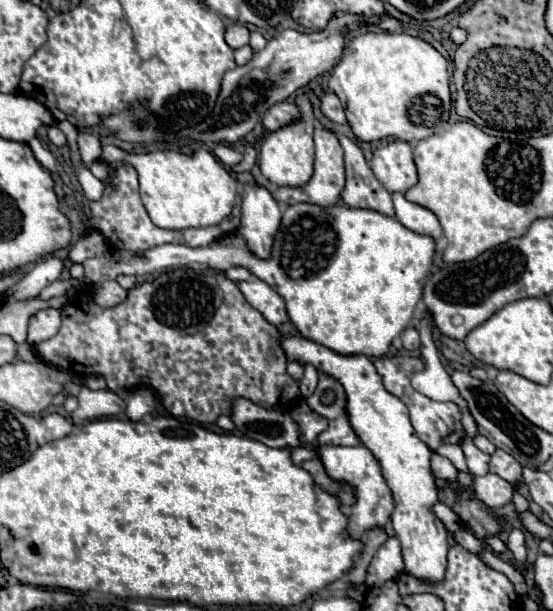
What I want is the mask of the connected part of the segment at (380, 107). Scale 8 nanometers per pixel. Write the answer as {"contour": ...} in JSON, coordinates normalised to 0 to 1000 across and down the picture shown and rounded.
{"contour":[[[658,54],[637,64],[618,97],[604,110],[593,142],[611,155],[637,218],[662,234],[723,227],[759,231],[807,211],[814,191],[814,146],[810,146],[810,103],[807,97],[770,67],[731,54]]]}

